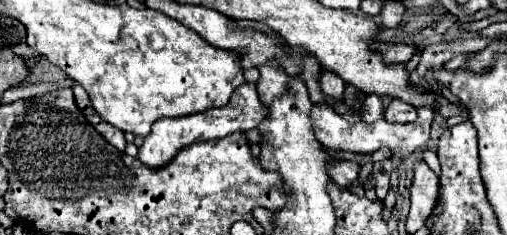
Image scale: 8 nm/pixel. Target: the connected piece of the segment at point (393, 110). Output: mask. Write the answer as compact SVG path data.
M395 98L395 100L391 100L391 104L385 110L385 120L387 122L397 122L397 124L415 122L417 120L417 110L411 104Z

